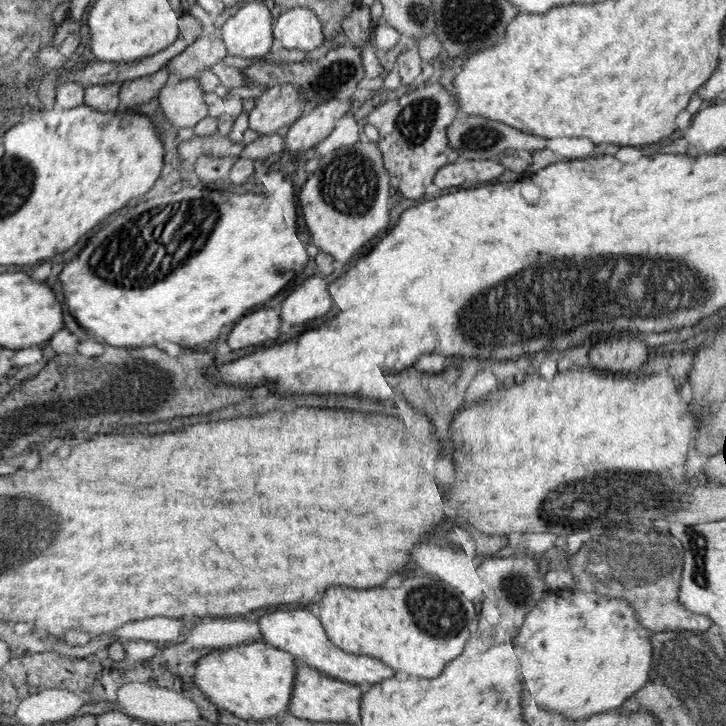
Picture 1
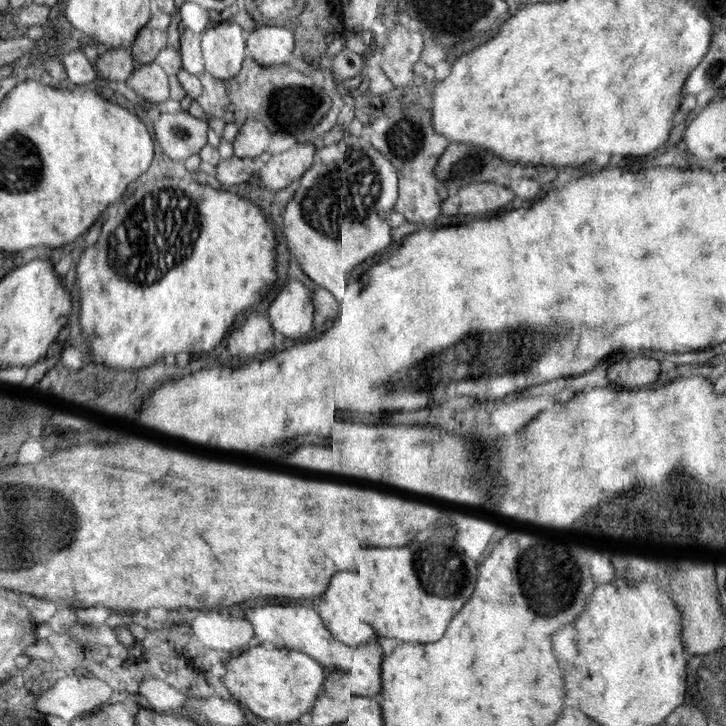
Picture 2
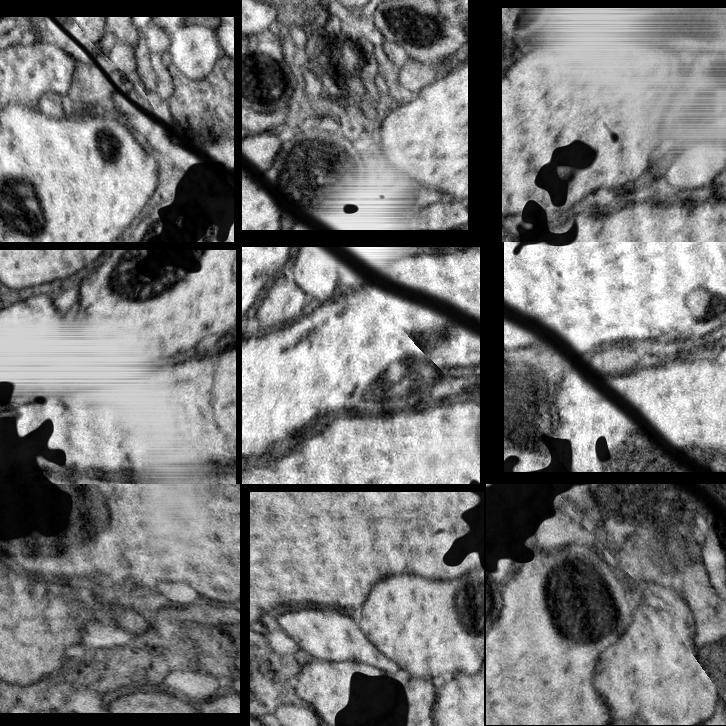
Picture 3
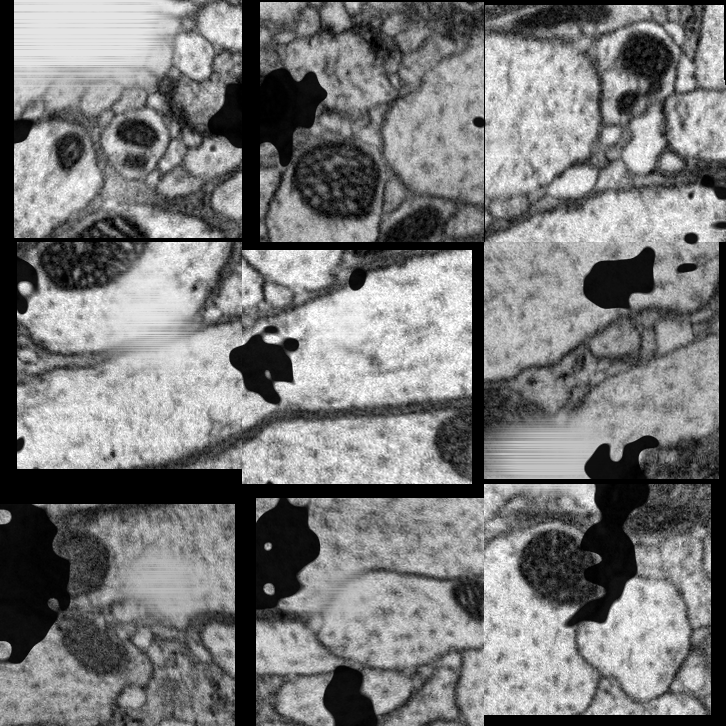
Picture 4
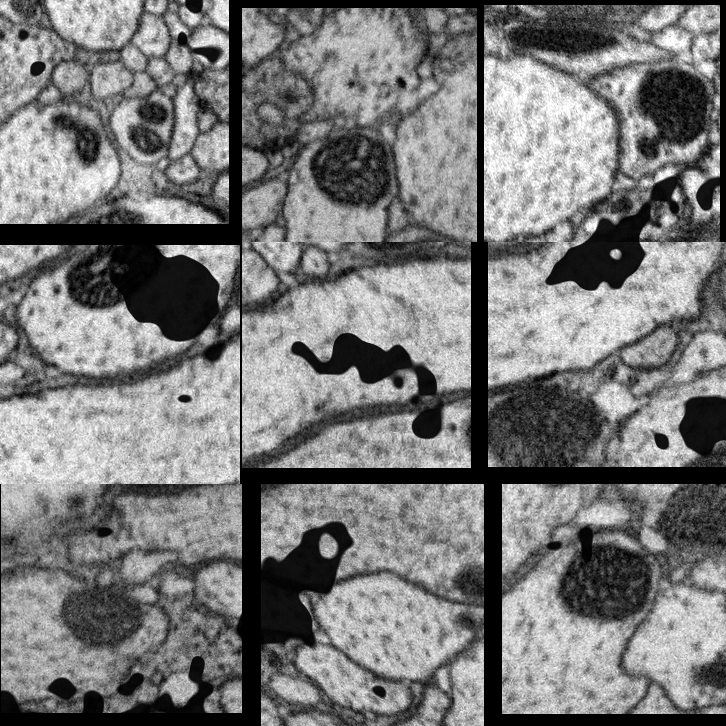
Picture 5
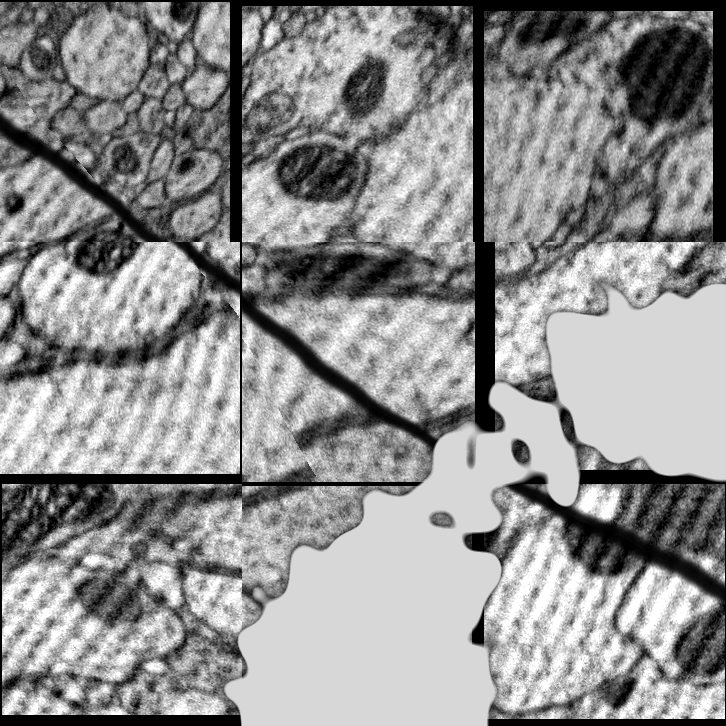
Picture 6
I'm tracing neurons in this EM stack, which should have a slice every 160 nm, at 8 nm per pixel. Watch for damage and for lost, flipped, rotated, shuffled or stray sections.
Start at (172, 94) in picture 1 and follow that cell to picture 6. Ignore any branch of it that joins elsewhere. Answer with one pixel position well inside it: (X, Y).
(105, 117)

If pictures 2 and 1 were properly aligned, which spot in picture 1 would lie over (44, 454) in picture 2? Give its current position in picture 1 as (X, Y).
(58, 468)

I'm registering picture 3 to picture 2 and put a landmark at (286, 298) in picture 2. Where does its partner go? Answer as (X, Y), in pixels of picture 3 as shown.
(314, 268)

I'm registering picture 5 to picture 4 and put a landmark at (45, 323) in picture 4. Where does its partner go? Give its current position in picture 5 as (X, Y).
(62, 335)

